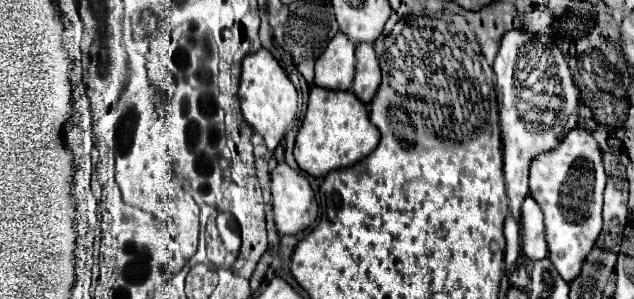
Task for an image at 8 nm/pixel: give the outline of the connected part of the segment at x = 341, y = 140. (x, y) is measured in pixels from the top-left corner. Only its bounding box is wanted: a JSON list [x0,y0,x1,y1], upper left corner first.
[294,87,380,177]

